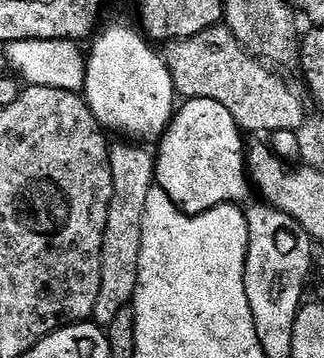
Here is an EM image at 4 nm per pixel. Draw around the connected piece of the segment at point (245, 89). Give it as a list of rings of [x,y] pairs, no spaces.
[[[208,28],[191,38],[170,40],[164,45],[163,57],[178,97],[185,100],[211,98],[227,106],[242,133],[297,132],[305,120],[301,100],[272,72],[268,63],[251,55],[230,34],[228,28]]]

